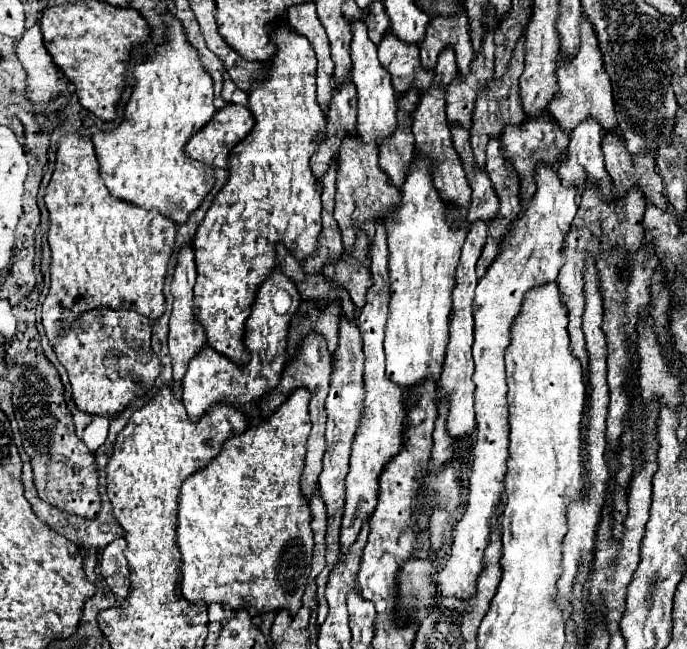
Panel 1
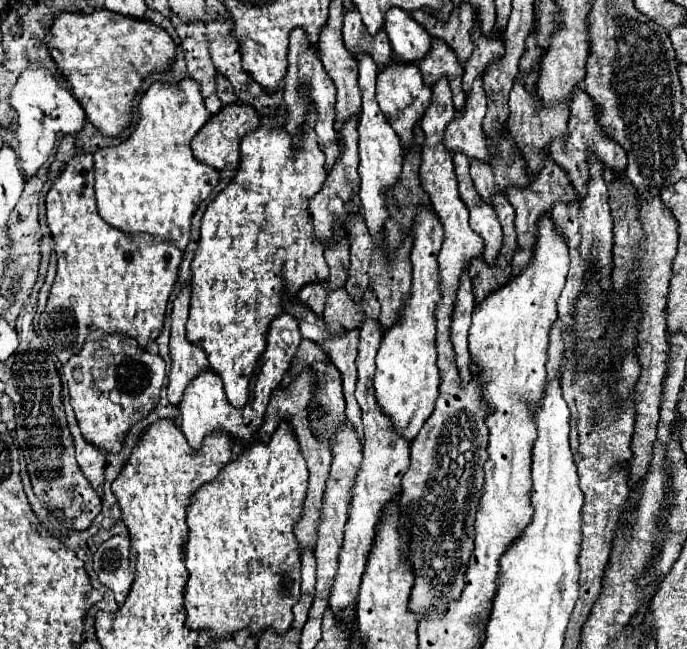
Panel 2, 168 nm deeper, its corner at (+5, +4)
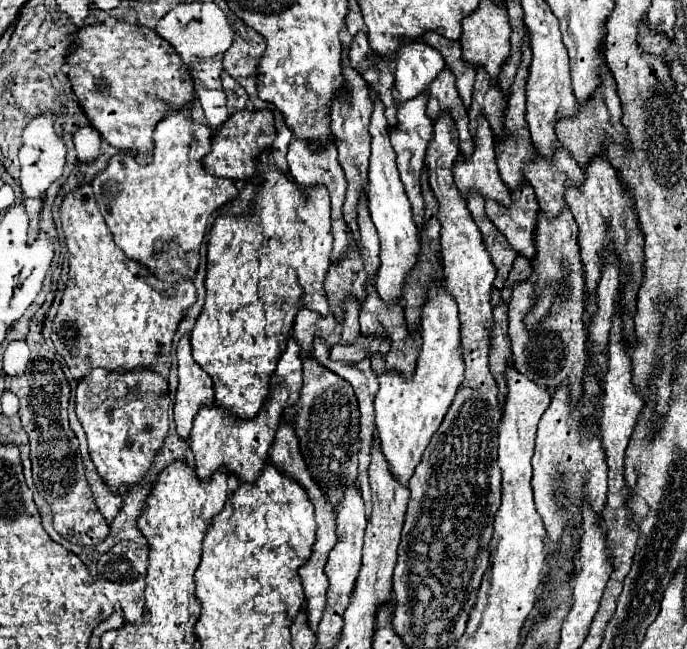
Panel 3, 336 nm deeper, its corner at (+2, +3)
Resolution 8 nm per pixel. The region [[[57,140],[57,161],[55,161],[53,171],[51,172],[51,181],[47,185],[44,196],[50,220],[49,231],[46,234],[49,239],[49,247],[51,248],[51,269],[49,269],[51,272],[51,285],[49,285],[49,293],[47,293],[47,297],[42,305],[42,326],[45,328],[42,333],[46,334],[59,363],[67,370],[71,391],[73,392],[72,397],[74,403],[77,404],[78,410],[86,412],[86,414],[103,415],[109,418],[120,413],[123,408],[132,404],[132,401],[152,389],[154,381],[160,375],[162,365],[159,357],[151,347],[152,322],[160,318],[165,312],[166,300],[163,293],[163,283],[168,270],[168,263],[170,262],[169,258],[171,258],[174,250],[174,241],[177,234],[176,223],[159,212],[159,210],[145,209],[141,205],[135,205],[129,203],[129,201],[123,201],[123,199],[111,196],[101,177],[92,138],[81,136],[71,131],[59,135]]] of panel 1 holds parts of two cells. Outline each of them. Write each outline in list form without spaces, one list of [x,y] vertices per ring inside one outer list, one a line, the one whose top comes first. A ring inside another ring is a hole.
[[[71,131],[59,135],[57,140],[57,161],[44,196],[50,220],[46,234],[51,248],[51,285],[42,305],[42,326],[45,328],[42,333],[48,337],[49,344],[54,345],[57,334],[67,329],[82,311],[101,306],[137,311],[144,318],[155,321],[165,312],[163,283],[174,250],[176,223],[159,210],[145,209],[111,196],[101,177],[92,138]]]
[[[101,306],[82,311],[54,339],[53,352],[67,370],[78,410],[111,417],[146,394],[162,368],[151,347],[152,321],[133,310]]]

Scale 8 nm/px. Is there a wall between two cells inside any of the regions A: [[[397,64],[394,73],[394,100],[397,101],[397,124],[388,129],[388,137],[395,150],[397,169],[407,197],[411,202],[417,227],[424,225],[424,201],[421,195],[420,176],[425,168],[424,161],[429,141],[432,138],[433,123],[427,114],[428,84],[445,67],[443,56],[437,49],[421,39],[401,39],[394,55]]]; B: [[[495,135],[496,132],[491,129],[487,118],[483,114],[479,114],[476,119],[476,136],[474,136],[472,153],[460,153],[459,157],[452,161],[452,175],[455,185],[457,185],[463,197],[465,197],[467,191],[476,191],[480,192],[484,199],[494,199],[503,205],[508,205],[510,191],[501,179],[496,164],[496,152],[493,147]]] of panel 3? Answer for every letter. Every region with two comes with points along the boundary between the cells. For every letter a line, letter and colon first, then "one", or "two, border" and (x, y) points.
A: two, border (426, 92), (417, 93), (410, 98), (397, 102)
B: one

